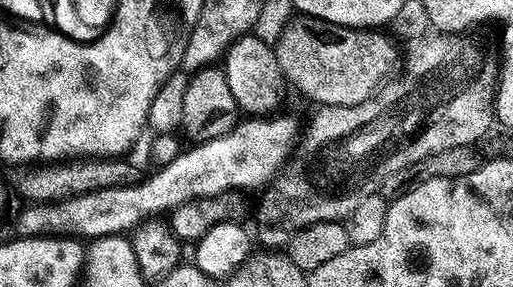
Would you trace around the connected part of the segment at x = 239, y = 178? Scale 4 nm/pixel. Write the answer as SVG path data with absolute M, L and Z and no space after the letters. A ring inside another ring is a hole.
M253 116L250 118L242 119L238 121L235 129L232 129L231 132L224 134L221 137L216 137L215 140L209 140L201 143L196 143L191 147L188 147L189 150L181 153L179 156L175 157L167 166L163 167L159 172L151 175L147 180L139 183L137 186L129 186L130 184L122 184L120 186L109 186L106 189L97 189L92 190L89 193L77 194L75 197L60 199L55 203L34 203L26 205L23 210L27 213L27 218L25 218L25 222L21 224L21 231L18 232L18 237L42 237L44 234L50 234L53 236L78 236L84 238L83 236L87 236L88 239L100 238L103 235L109 234L120 234L120 233L128 233L132 231L134 227L138 225L138 223L143 222L146 218L156 217L168 212L171 212L175 207L182 206L185 202L190 202L195 198L214 198L215 195L230 193L230 192L245 192L247 190L258 190L264 189L269 182L276 177L276 173L281 169L282 166L288 162L289 158L292 157L292 152L296 147L297 143L297 135L299 132L299 126L297 130L296 122L289 116L265 116L265 117L257 117Z

